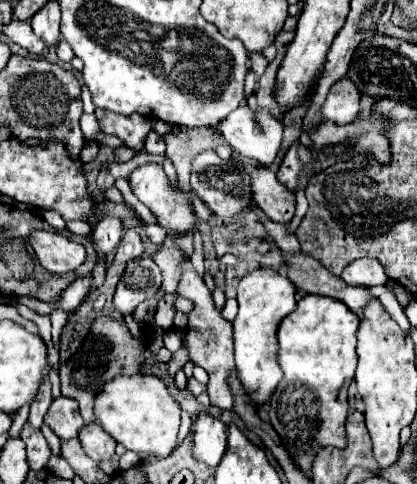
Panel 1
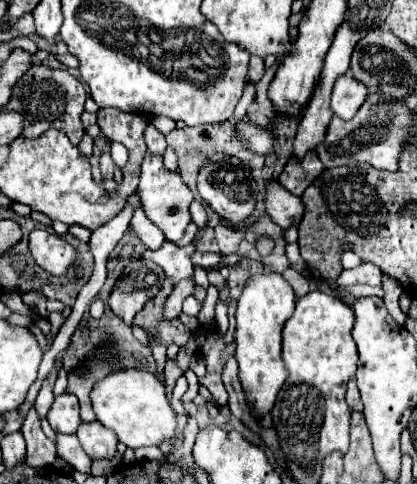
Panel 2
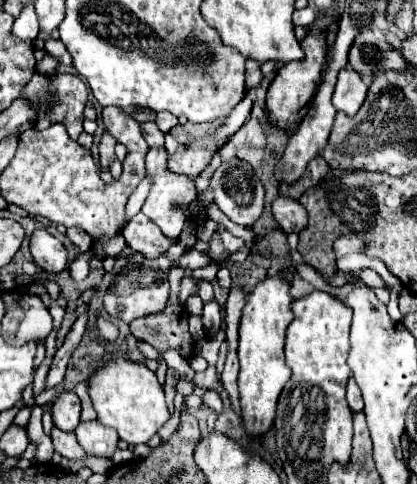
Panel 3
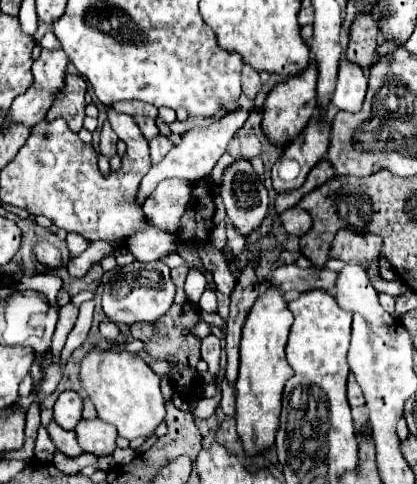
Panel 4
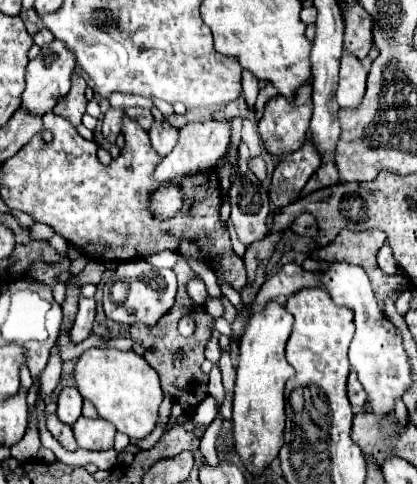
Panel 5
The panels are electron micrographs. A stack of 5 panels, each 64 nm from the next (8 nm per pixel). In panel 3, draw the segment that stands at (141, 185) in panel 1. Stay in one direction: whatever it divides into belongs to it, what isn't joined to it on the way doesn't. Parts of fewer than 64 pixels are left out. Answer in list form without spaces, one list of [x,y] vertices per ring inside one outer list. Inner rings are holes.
[[[150,148],[146,154],[146,178],[150,178],[150,194],[142,206],[142,212],[162,230],[164,236],[176,240],[188,220],[188,204],[198,196],[198,192],[194,182],[190,182],[186,176],[168,172],[166,160],[168,156],[164,148]]]

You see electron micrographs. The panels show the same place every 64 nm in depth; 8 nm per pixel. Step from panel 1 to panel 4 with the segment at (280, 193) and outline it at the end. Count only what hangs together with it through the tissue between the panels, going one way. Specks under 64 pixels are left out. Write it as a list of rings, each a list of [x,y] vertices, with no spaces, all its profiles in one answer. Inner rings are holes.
[[[296,206],[286,208],[284,212],[280,212],[280,214],[278,214],[278,220],[280,220],[282,226],[286,228],[286,232],[288,232],[288,234],[294,234],[294,236],[306,234],[306,232],[310,230],[310,226],[312,226],[310,214],[308,214],[306,210],[302,210],[302,208],[296,208]]]

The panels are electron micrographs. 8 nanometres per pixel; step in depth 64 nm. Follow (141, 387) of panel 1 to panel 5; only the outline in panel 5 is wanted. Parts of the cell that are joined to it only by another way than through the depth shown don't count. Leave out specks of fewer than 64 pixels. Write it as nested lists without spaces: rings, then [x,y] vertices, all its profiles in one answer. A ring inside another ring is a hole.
[[[90,348],[80,356],[74,378],[80,394],[90,400],[100,418],[112,422],[118,432],[126,434],[128,438],[142,440],[154,430],[164,394],[158,372],[134,350],[122,352],[114,348]]]

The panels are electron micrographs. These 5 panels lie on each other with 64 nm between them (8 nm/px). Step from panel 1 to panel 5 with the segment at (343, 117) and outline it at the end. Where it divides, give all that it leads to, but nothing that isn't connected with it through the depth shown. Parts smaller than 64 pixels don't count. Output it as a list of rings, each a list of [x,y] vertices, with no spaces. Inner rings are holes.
[[[344,52],[340,62],[340,84],[336,90],[336,102],[340,108],[360,106],[360,100],[366,92],[366,74],[368,72],[364,70],[362,62],[356,56]]]

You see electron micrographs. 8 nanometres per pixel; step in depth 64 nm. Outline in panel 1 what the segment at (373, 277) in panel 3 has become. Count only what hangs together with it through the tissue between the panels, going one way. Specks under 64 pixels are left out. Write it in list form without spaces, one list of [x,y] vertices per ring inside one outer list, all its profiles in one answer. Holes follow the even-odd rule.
[[[356,260],[348,264],[348,268],[340,276],[346,284],[366,284],[366,286],[378,286],[386,284],[388,276],[382,270],[382,264],[376,260]]]

